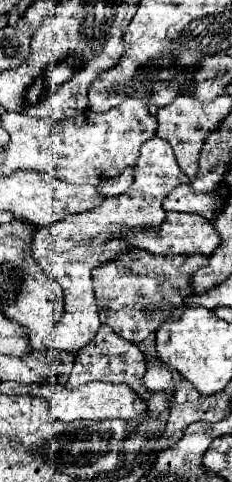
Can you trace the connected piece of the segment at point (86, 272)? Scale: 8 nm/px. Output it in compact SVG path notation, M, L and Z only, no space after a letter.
M151 138L141 146L141 156L133 168L133 184L125 194L107 198L95 208L93 216L75 214L63 222L55 222L35 232L31 242L33 260L45 276L59 282L65 294L65 312L53 328L51 348L77 352L95 338L101 322L91 290L91 270L103 262L109 262L111 258L117 258L119 252L129 248L129 244L119 238L123 228L139 230L159 226L165 218L161 202L179 184L189 184L189 178L177 166L171 144L161 138Z

